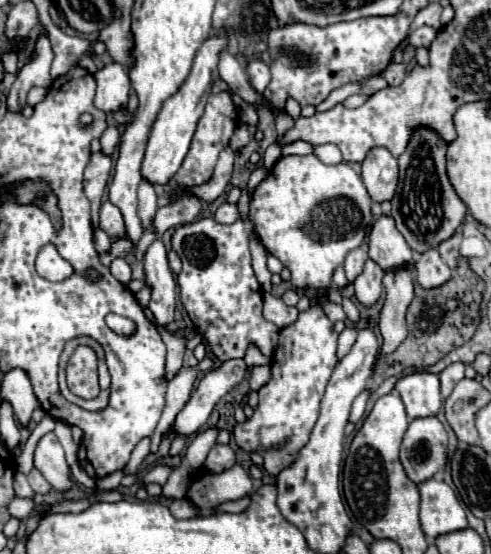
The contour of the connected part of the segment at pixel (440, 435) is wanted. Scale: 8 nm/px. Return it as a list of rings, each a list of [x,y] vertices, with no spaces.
[[[436,417],[414,419],[404,433],[400,461],[406,475],[418,485],[446,465],[448,435]]]

